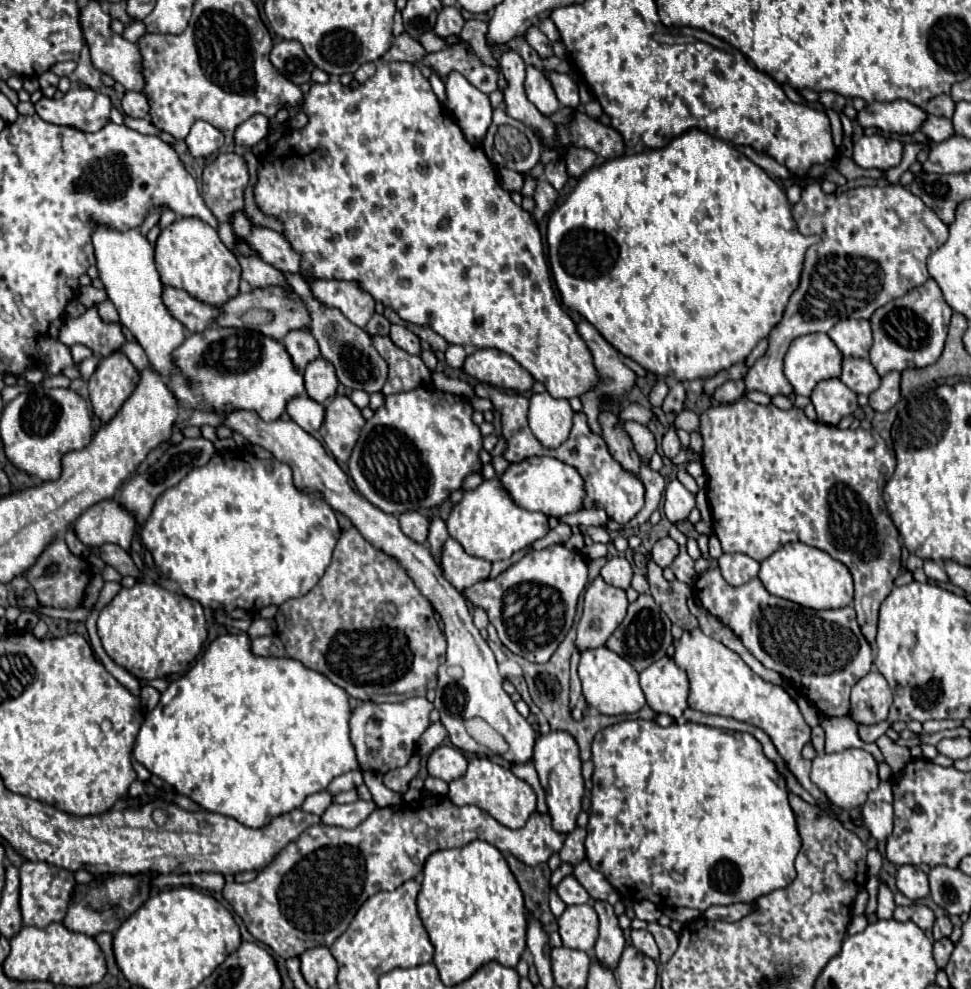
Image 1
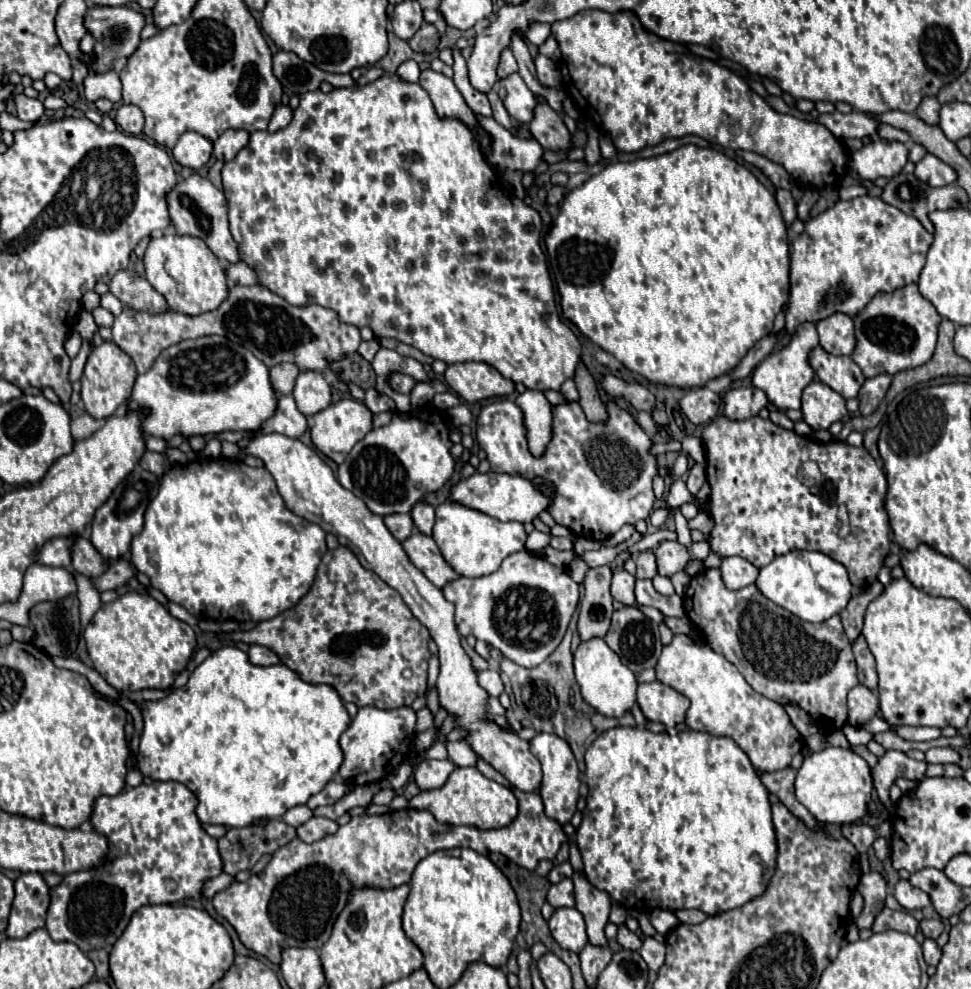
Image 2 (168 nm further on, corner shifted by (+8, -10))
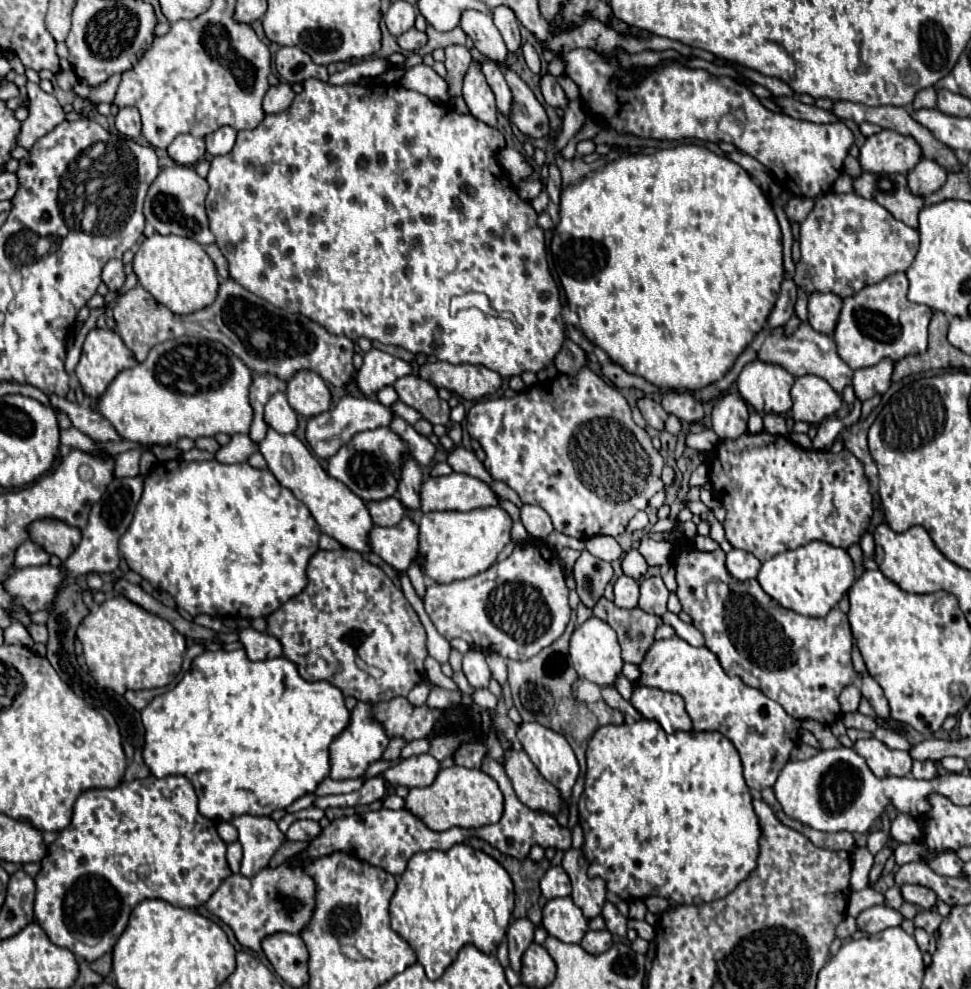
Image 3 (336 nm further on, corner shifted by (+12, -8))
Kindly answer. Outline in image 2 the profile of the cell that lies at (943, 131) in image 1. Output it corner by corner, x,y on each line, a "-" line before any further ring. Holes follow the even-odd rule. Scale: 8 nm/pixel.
883,124
877,134
879,134
881,138
885,138
885,140
899,140
899,142
903,142
903,144
907,144
907,142
911,140
911,136
907,136
907,132
903,132
903,130
899,130
899,128
891,128
889,124

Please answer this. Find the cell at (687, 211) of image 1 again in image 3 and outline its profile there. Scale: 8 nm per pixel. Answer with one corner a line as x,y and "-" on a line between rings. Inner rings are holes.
679,144
675,148
665,148
655,154
621,156
609,162
603,170
567,186
561,192
559,216
559,224
551,240
551,254
565,296
569,298
569,308
579,316
579,328
583,330
587,340
603,348
609,354
609,358
619,366
623,366
629,374
643,376
645,380
649,380
659,388
675,388
675,390
705,388
721,380
731,370
737,356
753,342
757,332
761,332
763,326
767,324
785,272
781,228
769,200
739,164
715,156
713,152
695,144

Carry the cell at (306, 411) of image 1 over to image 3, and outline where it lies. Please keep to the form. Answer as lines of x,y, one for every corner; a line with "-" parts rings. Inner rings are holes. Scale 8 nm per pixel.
275,392
265,406
265,422
281,434
291,434
297,428
297,414
289,406
285,392

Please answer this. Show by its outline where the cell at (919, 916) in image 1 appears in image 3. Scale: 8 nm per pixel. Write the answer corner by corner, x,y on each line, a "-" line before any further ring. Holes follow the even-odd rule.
873,906
873,908
863,910
857,916
857,930
865,934
877,934
885,928
899,926
901,922
903,922
903,916
897,910
887,908
887,906

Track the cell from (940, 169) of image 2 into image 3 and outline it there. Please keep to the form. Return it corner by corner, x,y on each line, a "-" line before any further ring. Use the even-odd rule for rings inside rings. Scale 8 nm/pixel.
921,158
915,170
907,174
909,190
915,196
923,196
923,198
939,190
945,184
945,180
947,180
947,172
937,162
927,158

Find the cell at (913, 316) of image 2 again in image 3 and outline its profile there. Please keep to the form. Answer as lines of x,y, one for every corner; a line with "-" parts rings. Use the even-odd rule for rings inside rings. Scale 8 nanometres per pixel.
895,272
885,280
865,286
851,298
843,300
835,330
831,338
837,344
839,356
849,364
849,368
867,368
883,358
899,360
903,356
921,354
927,350
927,326
931,320
931,308
907,300
907,276

